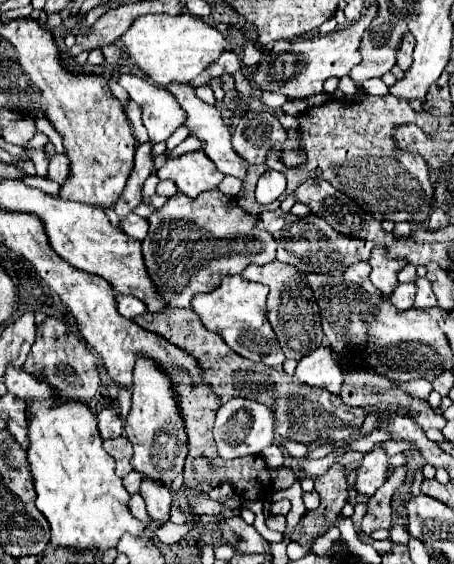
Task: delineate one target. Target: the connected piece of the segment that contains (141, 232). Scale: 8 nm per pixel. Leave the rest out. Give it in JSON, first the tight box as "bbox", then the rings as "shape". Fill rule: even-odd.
{"bbox":[120,212,148,242],"shape":[[[134,212],[128,214],[128,218],[122,218],[122,220],[120,220],[120,228],[122,228],[124,234],[128,234],[128,236],[140,240],[140,242],[142,242],[142,240],[146,238],[146,234],[148,234],[148,222],[146,222],[144,218],[136,216]]]}

